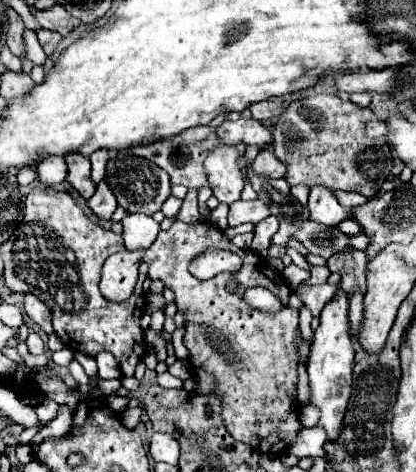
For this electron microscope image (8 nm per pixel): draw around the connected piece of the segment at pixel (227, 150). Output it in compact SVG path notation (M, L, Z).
M242 143L236 145L216 145L212 151L208 151L208 157L204 161L206 179L210 189L214 191L214 197L222 203L234 203L240 199L244 181L242 173L236 165L236 159L244 153Z

